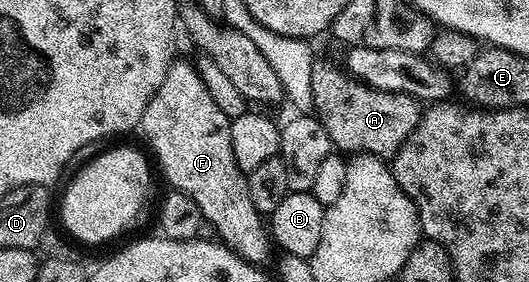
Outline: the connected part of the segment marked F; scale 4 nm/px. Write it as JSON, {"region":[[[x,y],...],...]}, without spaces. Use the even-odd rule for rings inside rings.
{"region":[[[173,60],[166,71],[166,79],[162,79],[162,87],[158,87],[150,99],[139,128],[144,129],[145,139],[152,144],[156,161],[170,183],[168,185],[194,199],[203,220],[216,228],[215,236],[245,261],[264,263],[268,257],[268,245],[270,249],[270,233],[265,218],[254,207],[254,203],[250,203],[247,176],[240,170],[238,163],[234,163],[234,147],[230,147],[230,118],[218,108],[214,99],[210,99],[210,91],[206,89],[206,83],[202,83],[199,68],[195,64]]]}

